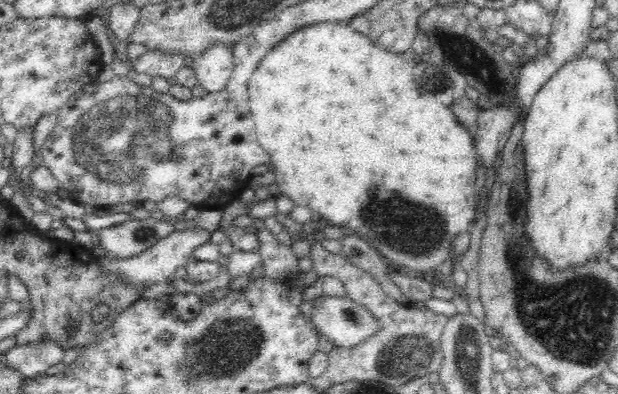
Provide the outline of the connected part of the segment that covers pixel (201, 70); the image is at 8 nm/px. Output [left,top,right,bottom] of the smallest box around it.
[190,44,234,94]

